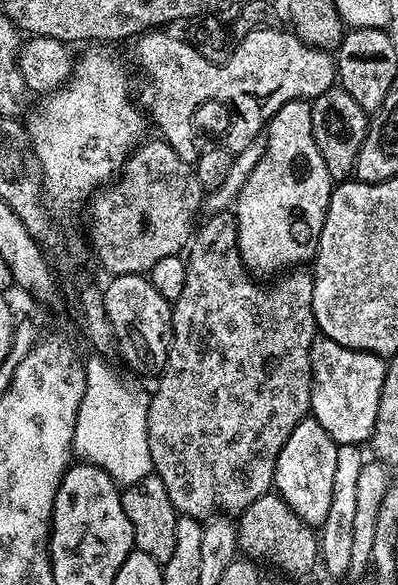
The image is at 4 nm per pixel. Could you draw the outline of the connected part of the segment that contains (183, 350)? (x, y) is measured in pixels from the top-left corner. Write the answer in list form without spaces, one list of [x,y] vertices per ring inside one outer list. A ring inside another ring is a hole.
[[[228,209],[219,210],[208,215],[210,218],[205,223],[202,221],[196,227],[195,233],[192,235],[191,241],[187,247],[187,257],[185,258],[185,267],[187,268],[187,280],[183,284],[183,293],[180,294],[179,300],[172,303],[173,308],[173,342],[169,345],[169,359],[164,370],[159,375],[161,383],[157,386],[157,391],[152,391],[149,400],[149,411],[147,412],[147,440],[151,448],[151,460],[153,461],[153,473],[157,475],[159,480],[163,480],[163,488],[167,488],[167,496],[171,496],[171,504],[177,509],[178,515],[195,518],[198,520],[209,520],[214,516],[237,516],[242,510],[246,510],[251,504],[255,504],[255,500],[259,500],[259,496],[270,493],[274,489],[273,477],[275,476],[275,468],[279,460],[279,452],[283,448],[283,444],[287,444],[287,436],[291,436],[291,432],[295,432],[295,424],[299,424],[310,413],[309,401],[311,400],[311,388],[313,387],[313,373],[311,372],[311,356],[309,349],[314,338],[318,337],[319,331],[317,321],[313,315],[313,275],[309,272],[293,272],[282,280],[278,286],[273,286],[270,290],[264,290],[261,286],[256,286],[252,282],[250,271],[245,269],[245,262],[241,258],[239,252],[239,244],[237,243],[237,215]]]

